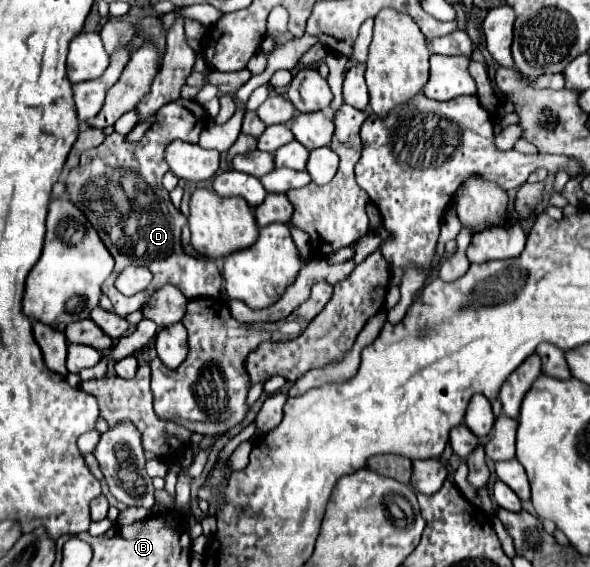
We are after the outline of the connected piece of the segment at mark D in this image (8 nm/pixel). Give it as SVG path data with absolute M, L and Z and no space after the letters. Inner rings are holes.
M177 99L165 103L157 111L155 123L147 129L141 141L127 143L123 135L109 135L97 149L83 153L81 165L69 171L65 181L69 199L83 207L87 221L99 231L103 243L115 259L115 269L111 277L103 283L103 293L111 299L117 315L127 317L129 313L141 309L151 291L159 289L165 283L175 285L187 299L197 297L219 297L221 295L221 273L217 265L209 259L197 259L187 255L181 247L181 229L187 223L187 217L173 207L169 193L163 189L161 179L169 171L165 161L165 149L171 141L183 139L187 143L197 143L199 133L207 125L207 117L201 105L191 105L193 101ZM93 159L105 159L103 169L93 165ZM107 201L107 203L103 203ZM137 203L137 227L125 227L131 211ZM127 265L143 265L153 273L149 291L133 297L121 295L113 281Z

